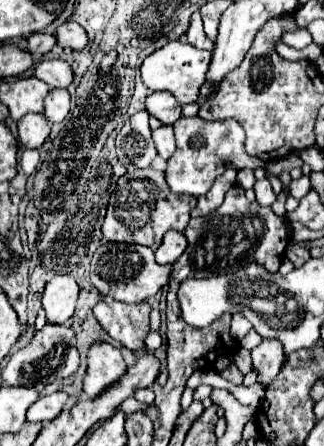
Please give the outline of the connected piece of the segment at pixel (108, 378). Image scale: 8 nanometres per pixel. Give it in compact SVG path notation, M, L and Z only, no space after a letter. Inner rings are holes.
M93 343L93 347L87 351L87 375L83 379L83 391L87 397L101 395L101 391L115 383L125 369L127 365L121 357L121 351L113 343Z

